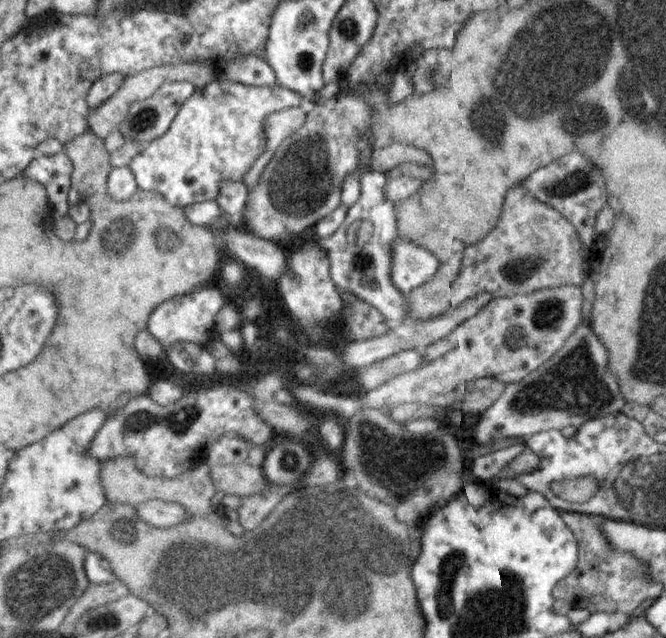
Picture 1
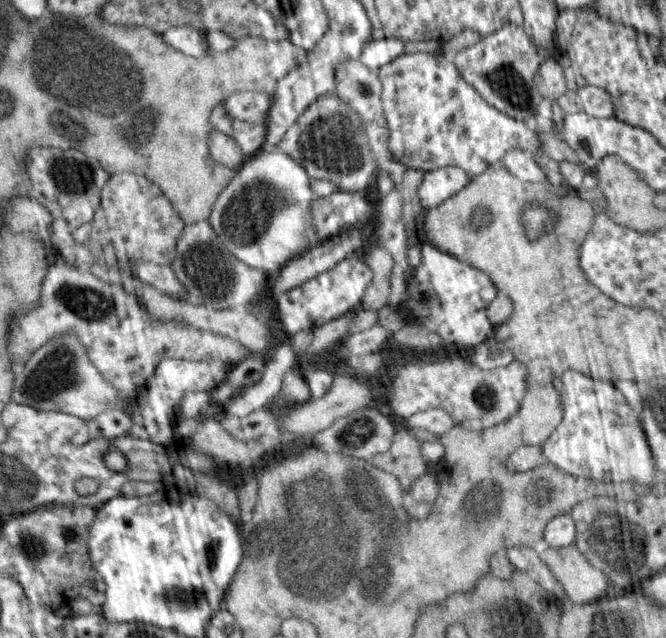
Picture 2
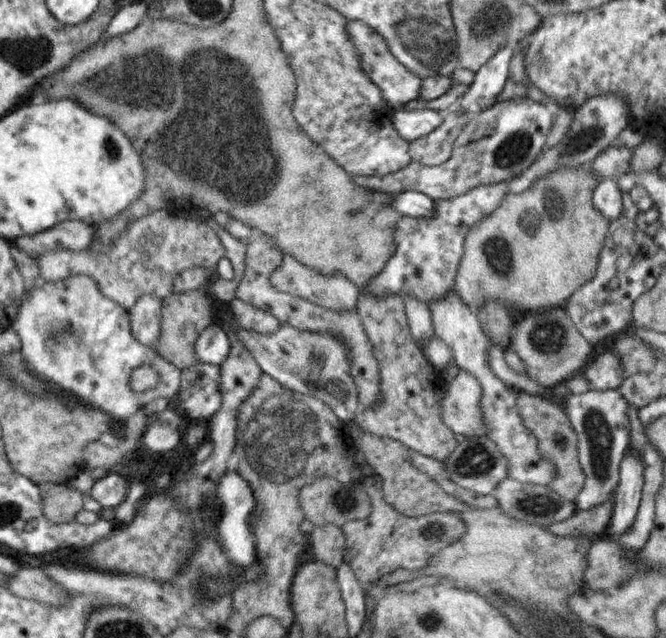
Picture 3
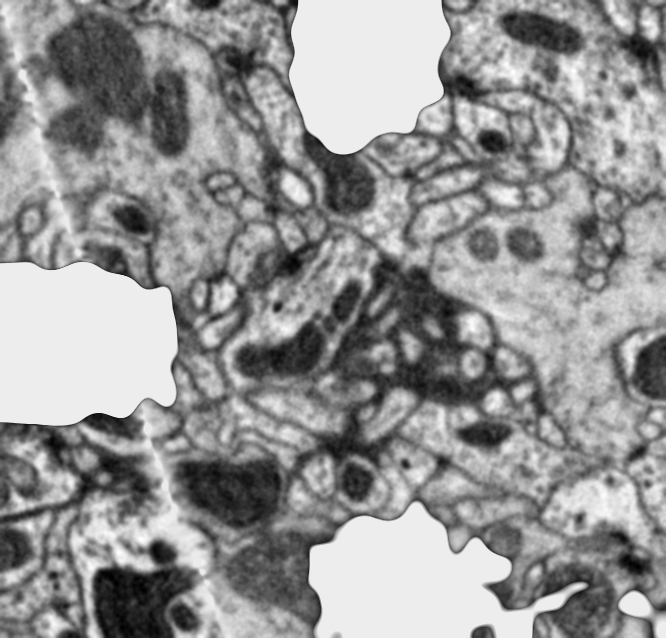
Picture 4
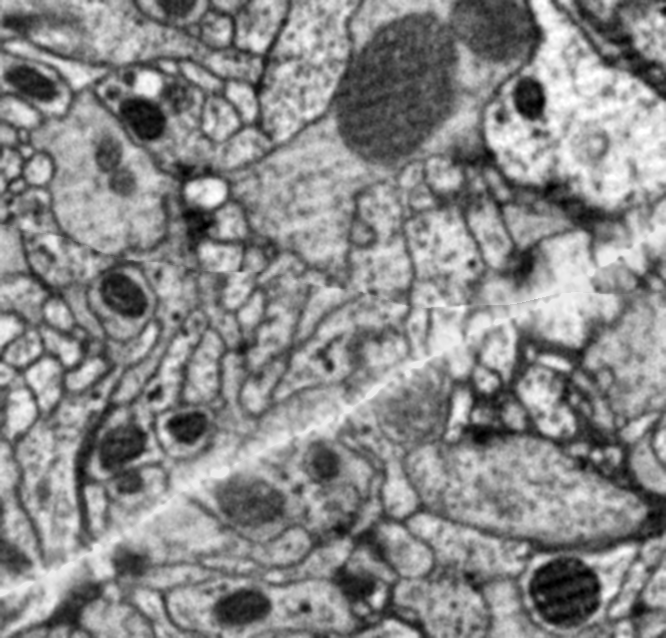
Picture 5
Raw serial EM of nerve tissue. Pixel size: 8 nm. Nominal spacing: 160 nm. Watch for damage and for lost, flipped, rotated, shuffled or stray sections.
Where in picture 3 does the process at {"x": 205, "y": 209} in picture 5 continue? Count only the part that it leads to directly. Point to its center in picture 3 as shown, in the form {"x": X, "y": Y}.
{"x": 411, "y": 205}

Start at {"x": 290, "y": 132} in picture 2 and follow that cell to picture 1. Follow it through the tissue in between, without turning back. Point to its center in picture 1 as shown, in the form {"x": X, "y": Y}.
{"x": 305, "y": 182}

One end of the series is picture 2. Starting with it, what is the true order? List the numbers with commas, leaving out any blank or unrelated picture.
2, 1, 4, 3, 5

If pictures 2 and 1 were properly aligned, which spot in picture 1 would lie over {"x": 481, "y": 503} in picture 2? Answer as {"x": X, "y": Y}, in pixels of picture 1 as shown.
{"x": 184, "y": 545}

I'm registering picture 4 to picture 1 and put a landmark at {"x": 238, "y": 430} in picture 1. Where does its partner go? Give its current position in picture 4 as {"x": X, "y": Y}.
{"x": 400, "y": 454}

